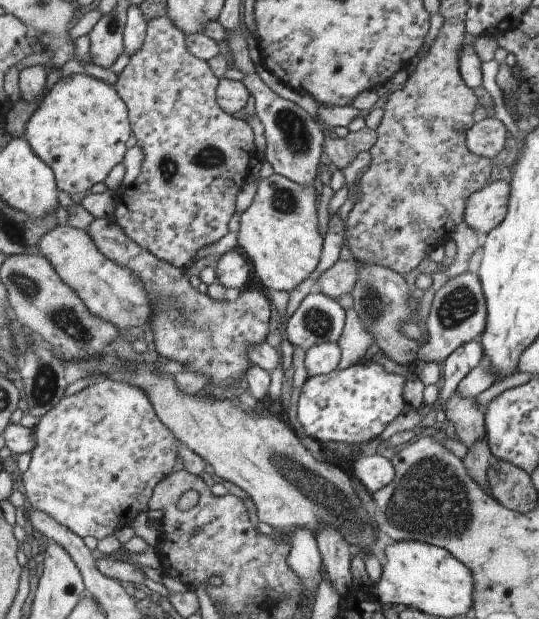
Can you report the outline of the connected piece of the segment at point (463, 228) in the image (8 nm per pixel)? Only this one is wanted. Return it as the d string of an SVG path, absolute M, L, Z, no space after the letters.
M463 221L456 224L453 232L450 232L449 238L455 243L457 250L456 257L445 271L446 278L452 279L467 270L469 258L479 248L479 244L477 244L475 231Z

